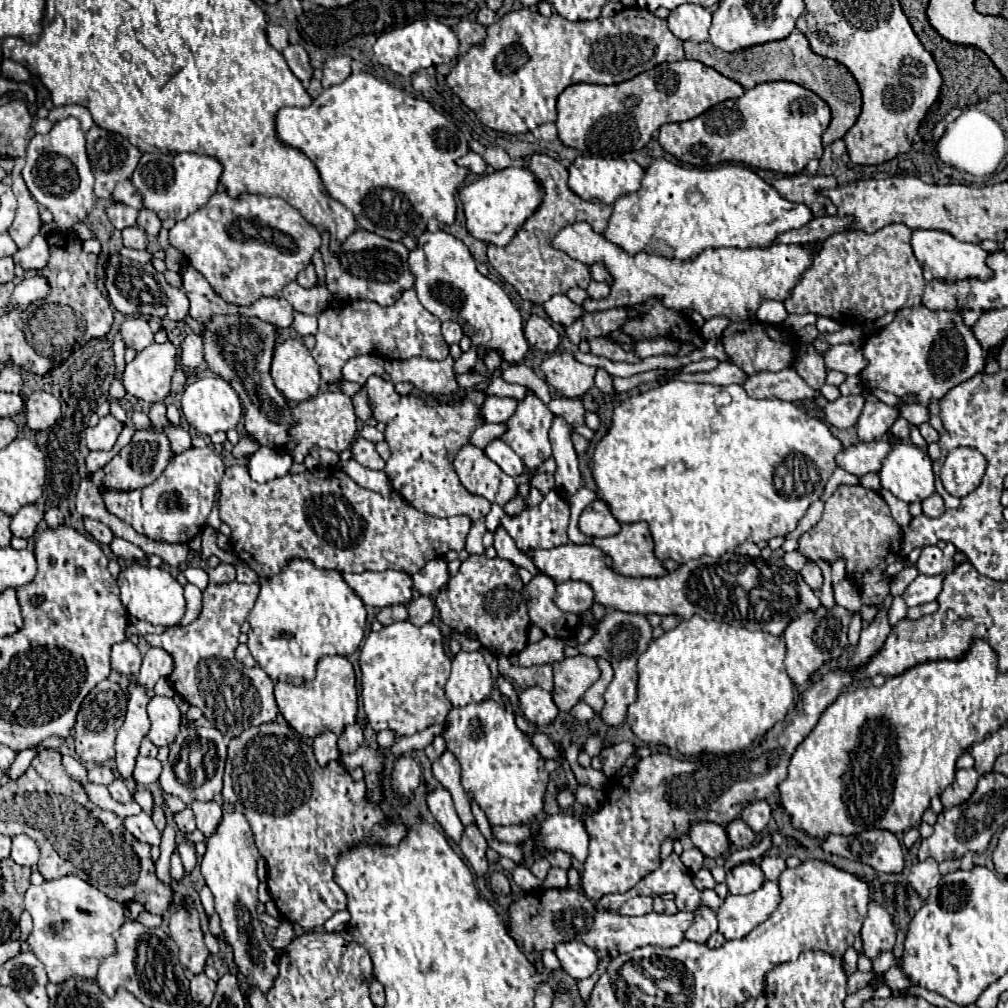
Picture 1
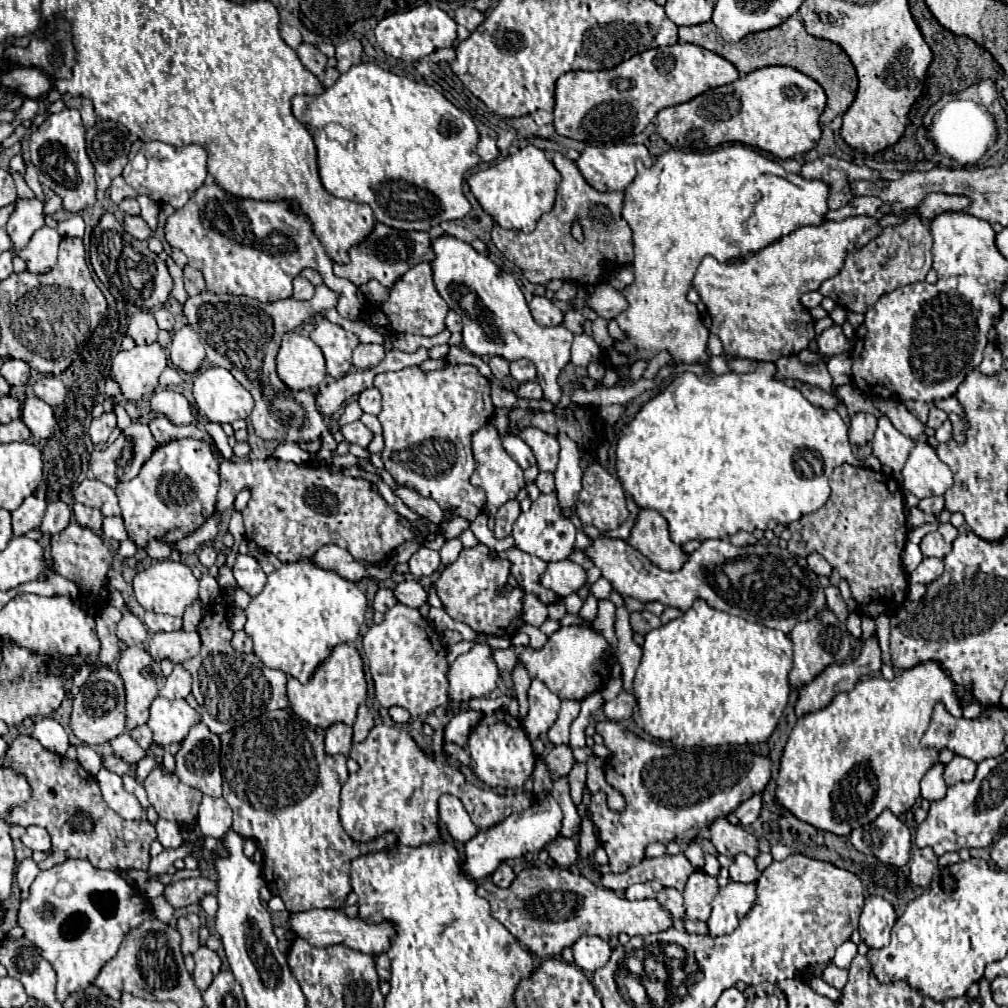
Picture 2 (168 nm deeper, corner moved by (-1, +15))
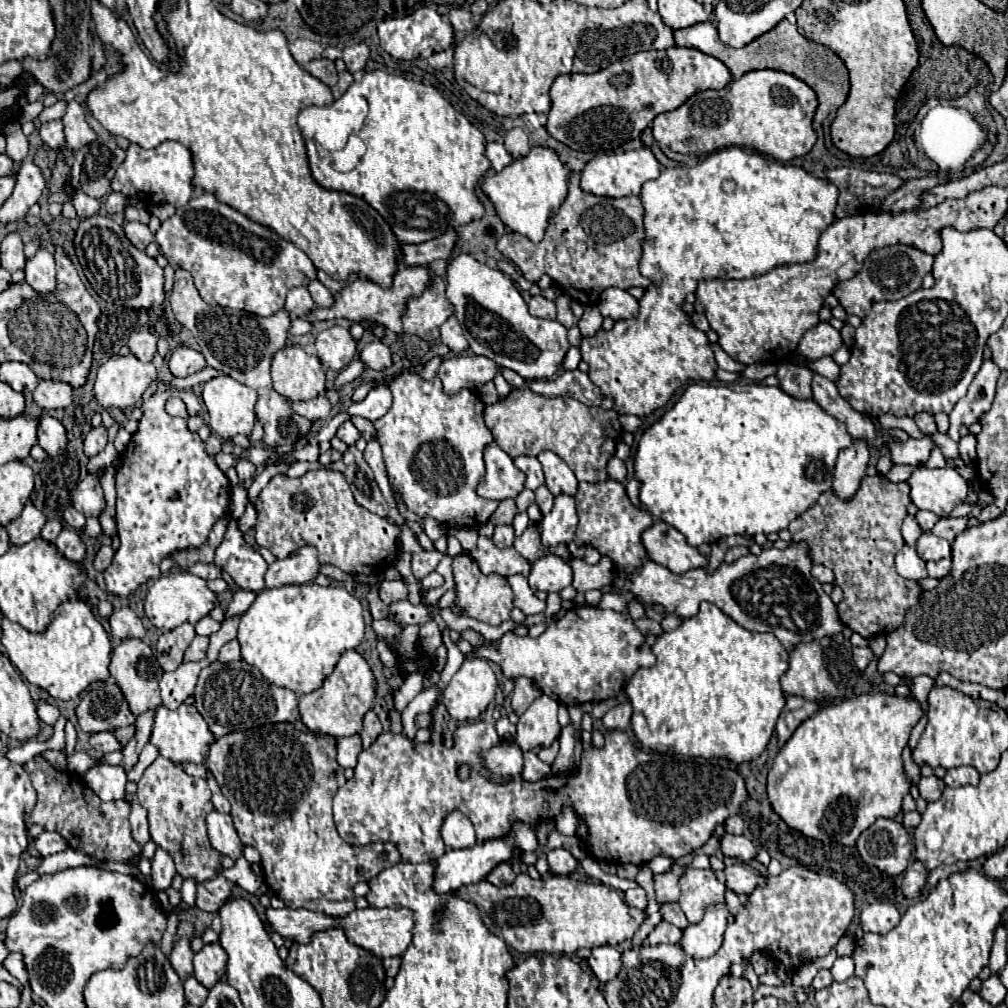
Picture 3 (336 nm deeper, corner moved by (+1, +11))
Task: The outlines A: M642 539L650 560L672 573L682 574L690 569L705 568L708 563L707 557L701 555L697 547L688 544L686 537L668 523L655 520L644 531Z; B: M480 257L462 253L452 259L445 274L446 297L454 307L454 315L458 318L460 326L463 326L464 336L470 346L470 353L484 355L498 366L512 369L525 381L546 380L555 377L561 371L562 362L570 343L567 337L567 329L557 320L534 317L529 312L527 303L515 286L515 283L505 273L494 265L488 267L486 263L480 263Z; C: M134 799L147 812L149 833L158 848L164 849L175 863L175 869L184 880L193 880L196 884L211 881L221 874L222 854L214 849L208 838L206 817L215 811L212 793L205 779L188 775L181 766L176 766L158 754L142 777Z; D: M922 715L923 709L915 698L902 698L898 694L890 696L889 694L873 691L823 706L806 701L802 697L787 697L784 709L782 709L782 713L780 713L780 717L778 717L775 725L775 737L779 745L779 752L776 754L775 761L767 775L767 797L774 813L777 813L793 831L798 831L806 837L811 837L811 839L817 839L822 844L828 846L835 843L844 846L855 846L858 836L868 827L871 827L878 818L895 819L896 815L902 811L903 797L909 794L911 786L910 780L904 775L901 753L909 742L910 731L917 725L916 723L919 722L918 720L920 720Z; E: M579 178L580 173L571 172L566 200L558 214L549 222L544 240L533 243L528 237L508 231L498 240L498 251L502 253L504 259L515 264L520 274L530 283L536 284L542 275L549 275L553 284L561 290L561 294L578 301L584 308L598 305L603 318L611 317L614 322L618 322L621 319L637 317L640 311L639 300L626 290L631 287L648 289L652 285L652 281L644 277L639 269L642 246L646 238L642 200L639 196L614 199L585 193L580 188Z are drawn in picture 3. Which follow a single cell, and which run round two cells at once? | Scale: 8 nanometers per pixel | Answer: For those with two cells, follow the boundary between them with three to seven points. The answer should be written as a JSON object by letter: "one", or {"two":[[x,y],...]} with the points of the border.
{"A":"one","B":"one","C":"one","D":{"two":[[821,706],[808,716],[779,748]]},"E":{"two":[[625,290],[615,286],[606,288],[599,295],[598,304]]}}

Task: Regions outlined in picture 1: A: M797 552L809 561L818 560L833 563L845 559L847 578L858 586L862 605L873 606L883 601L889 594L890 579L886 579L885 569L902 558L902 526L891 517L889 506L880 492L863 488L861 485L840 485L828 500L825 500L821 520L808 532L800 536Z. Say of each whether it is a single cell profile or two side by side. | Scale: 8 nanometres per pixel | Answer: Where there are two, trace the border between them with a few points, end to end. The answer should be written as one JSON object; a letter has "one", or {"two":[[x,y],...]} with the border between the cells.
{"A":"one"}

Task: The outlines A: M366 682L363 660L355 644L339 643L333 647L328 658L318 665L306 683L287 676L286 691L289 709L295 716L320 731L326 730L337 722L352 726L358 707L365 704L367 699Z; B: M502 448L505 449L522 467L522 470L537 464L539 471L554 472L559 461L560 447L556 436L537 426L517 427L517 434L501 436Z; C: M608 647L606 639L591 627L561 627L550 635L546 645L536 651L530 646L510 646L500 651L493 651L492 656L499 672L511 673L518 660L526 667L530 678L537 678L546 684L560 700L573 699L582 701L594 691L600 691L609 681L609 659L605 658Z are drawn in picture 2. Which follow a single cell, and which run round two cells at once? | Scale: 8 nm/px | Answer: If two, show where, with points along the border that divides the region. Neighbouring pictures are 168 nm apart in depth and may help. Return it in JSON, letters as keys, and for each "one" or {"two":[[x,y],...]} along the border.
{"A":"one","B":{"two":[[517,434],[531,450],[537,463]]},"C":"one"}

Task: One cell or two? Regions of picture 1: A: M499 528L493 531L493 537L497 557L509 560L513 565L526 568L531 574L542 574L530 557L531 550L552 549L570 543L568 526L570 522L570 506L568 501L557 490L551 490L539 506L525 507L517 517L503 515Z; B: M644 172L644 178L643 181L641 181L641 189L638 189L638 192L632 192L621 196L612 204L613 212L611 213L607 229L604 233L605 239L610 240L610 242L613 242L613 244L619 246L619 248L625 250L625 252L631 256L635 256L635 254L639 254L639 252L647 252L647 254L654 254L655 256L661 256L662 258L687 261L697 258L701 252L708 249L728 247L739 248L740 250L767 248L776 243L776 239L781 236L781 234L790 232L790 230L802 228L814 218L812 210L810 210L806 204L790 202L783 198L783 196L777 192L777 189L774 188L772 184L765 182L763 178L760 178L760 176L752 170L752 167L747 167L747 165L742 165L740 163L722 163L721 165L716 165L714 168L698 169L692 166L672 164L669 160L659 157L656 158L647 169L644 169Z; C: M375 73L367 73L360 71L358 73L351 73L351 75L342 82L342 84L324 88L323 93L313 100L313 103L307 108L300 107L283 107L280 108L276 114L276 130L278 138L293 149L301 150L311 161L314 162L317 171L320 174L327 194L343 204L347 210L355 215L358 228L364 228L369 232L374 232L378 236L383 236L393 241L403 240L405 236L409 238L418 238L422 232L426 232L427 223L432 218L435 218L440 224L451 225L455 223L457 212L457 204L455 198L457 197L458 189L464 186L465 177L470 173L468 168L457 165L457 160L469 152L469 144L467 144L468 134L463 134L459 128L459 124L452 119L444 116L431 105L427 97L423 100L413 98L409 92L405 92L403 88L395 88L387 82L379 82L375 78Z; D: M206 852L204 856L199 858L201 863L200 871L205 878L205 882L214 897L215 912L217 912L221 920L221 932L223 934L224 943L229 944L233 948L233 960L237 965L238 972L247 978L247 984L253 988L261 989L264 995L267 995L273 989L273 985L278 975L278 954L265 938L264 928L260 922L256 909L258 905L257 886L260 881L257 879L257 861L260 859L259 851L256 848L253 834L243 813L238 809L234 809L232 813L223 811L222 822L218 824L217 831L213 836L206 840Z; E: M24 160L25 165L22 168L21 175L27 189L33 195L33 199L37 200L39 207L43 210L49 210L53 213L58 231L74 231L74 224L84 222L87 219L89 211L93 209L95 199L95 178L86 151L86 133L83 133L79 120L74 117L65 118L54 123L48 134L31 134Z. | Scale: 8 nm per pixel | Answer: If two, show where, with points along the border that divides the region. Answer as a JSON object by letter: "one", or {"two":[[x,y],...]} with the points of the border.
{"A":{"two":[[500,526],[514,543],[529,555]]},"B":"one","C":"one","D":"one","E":"one"}

